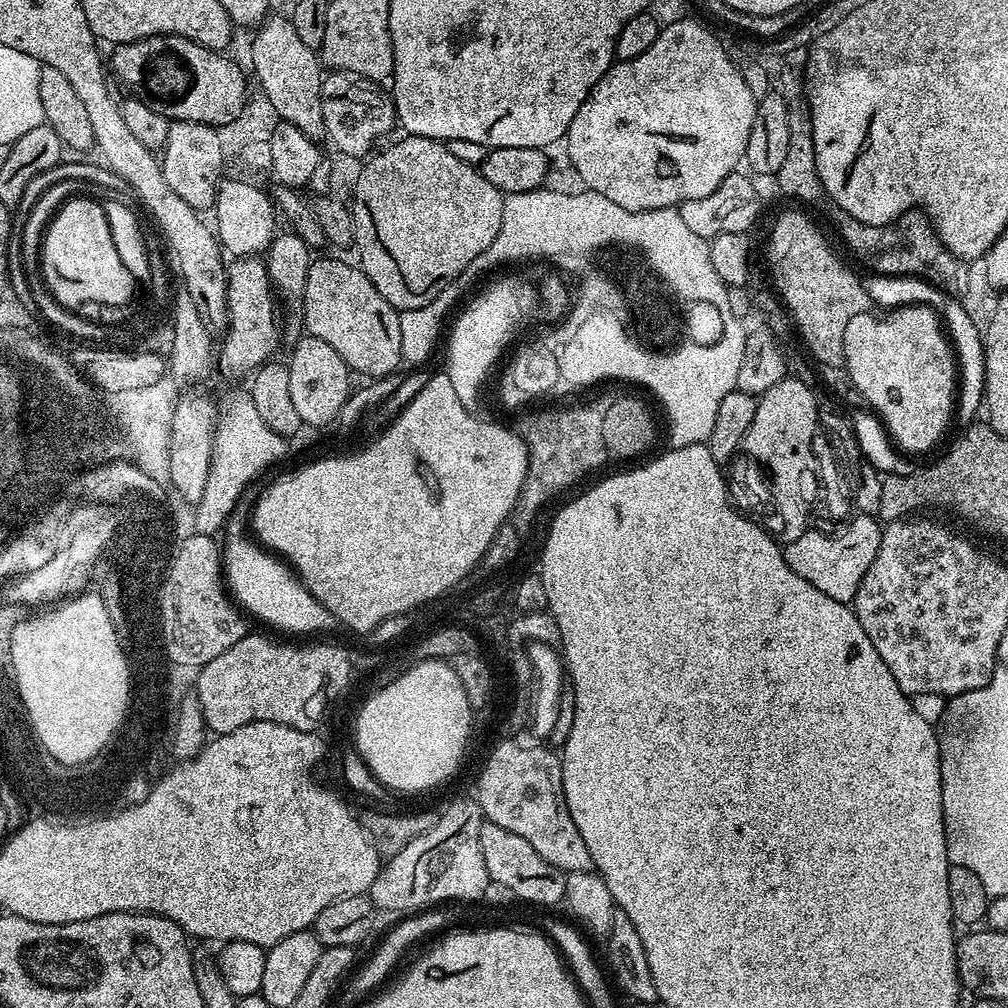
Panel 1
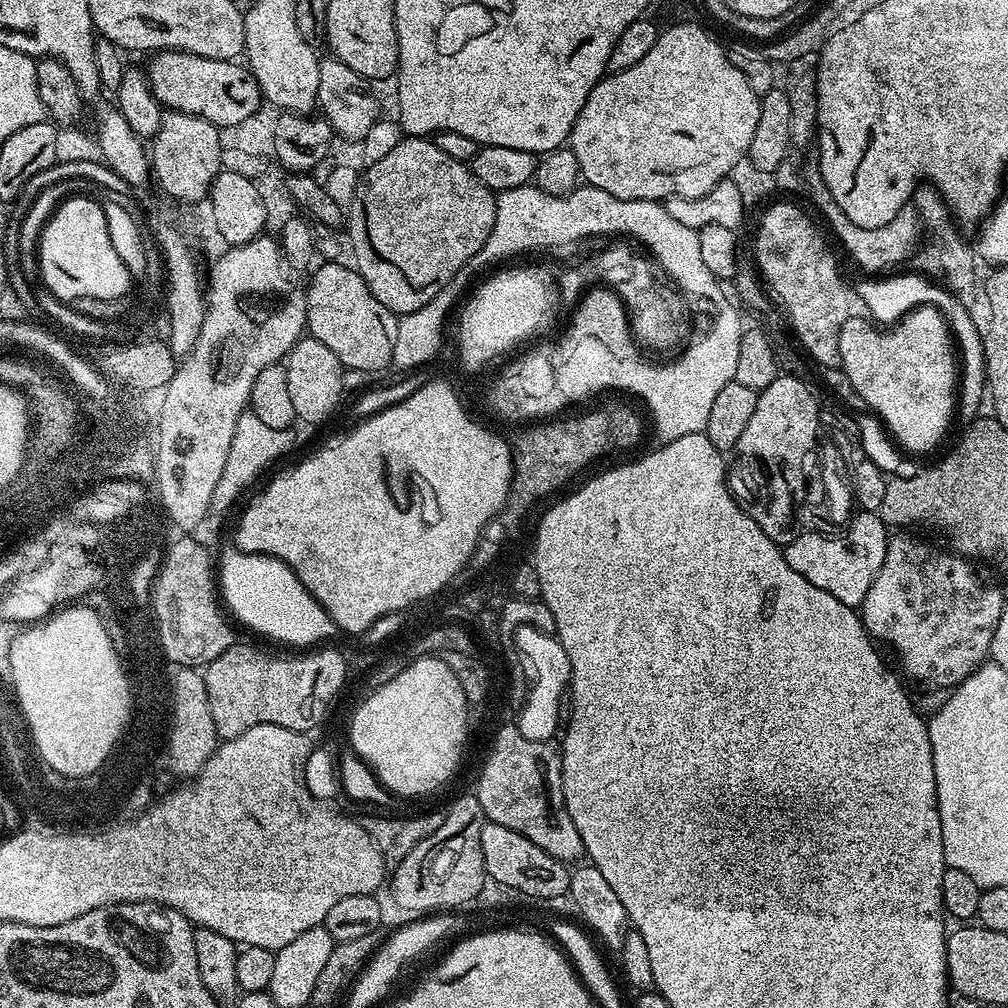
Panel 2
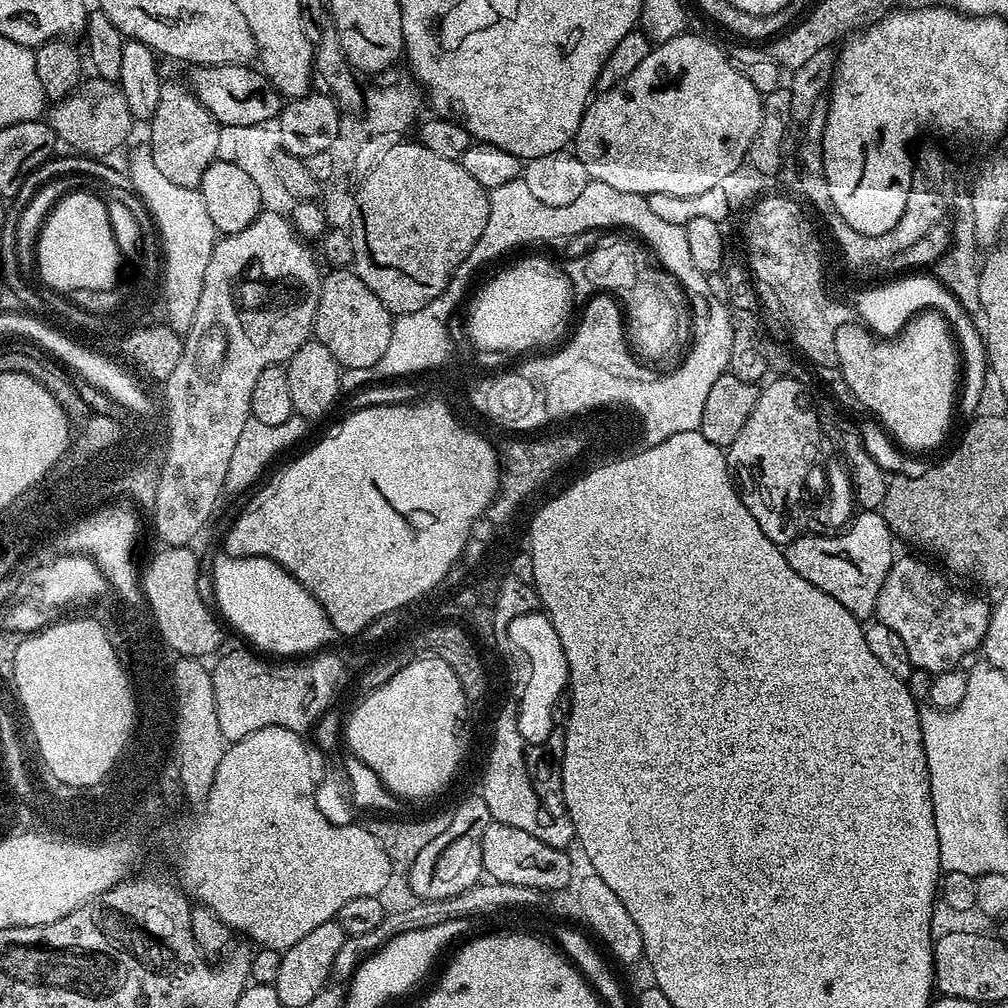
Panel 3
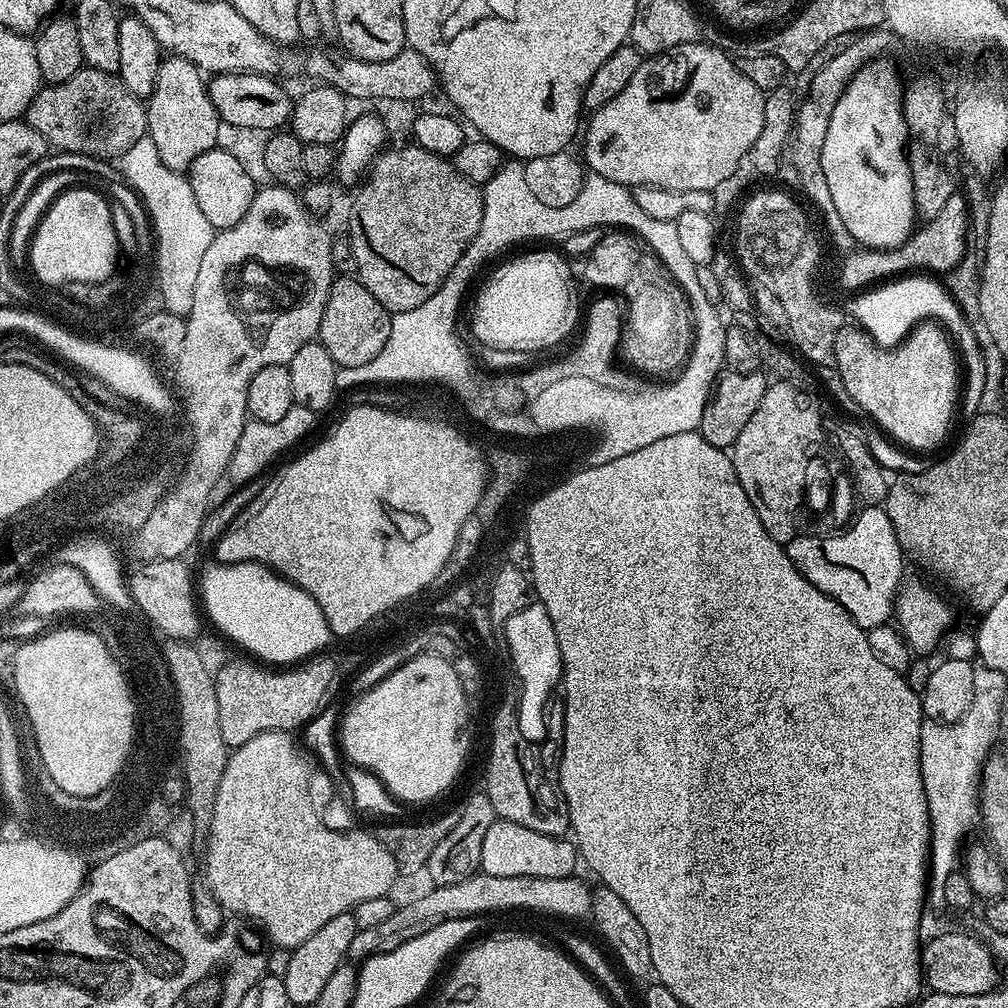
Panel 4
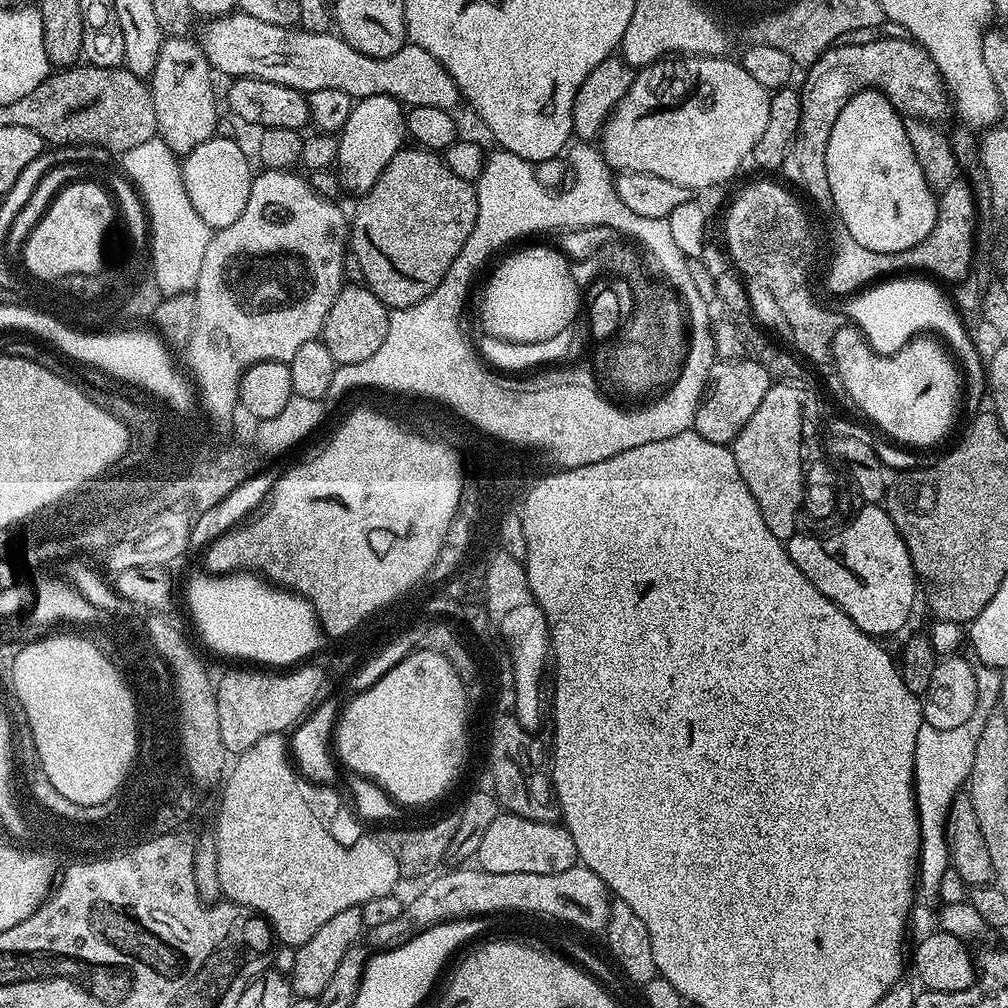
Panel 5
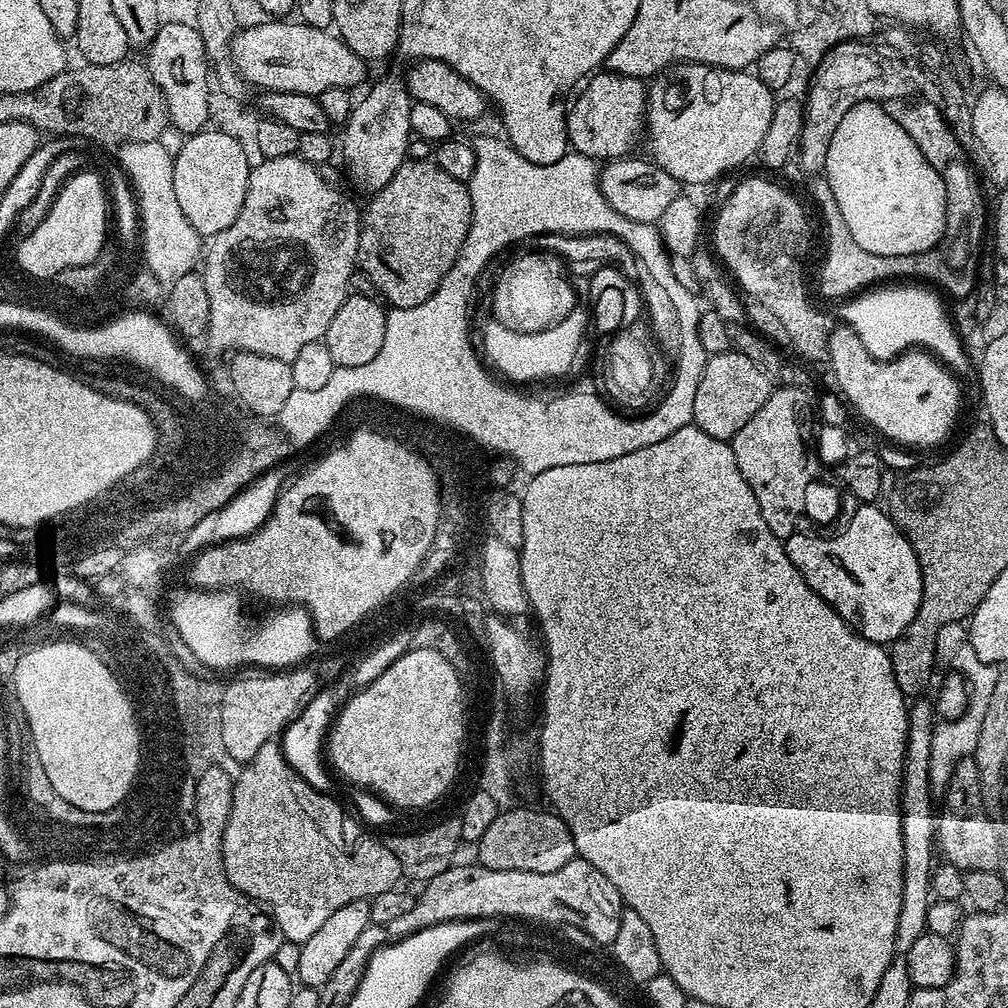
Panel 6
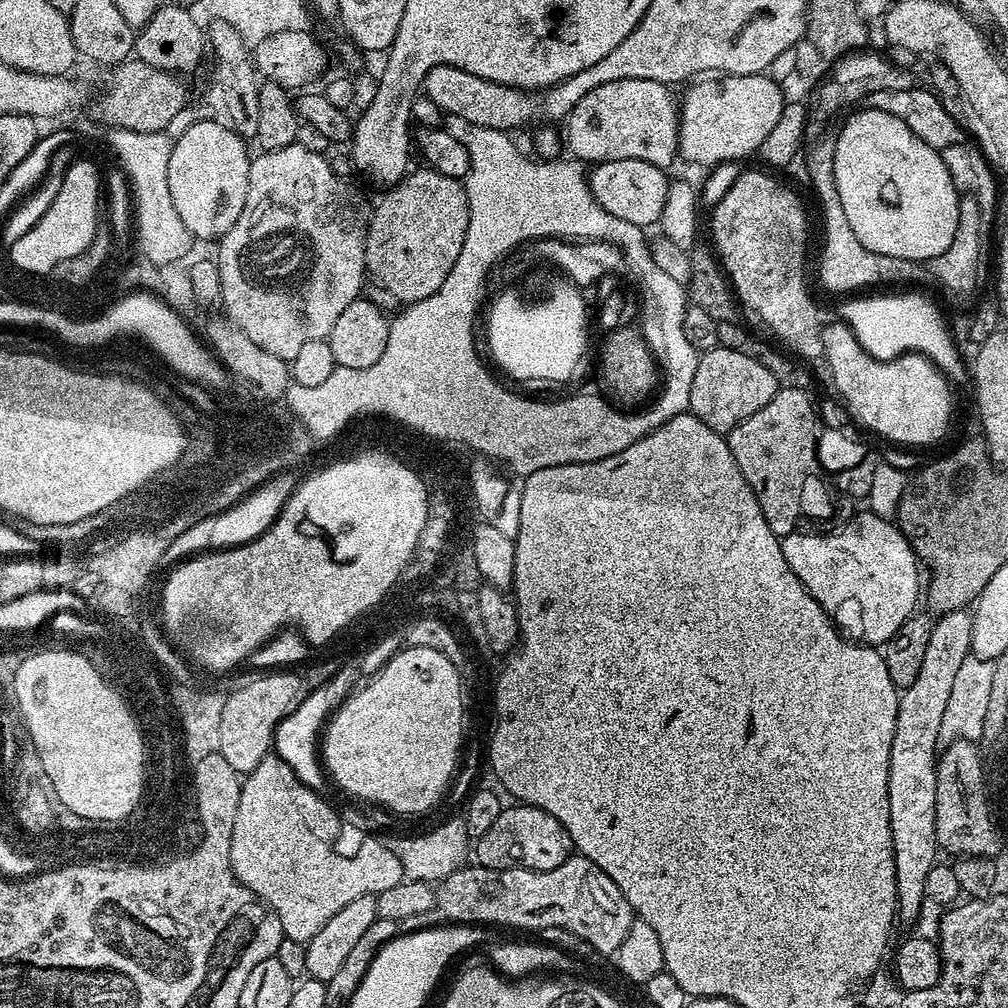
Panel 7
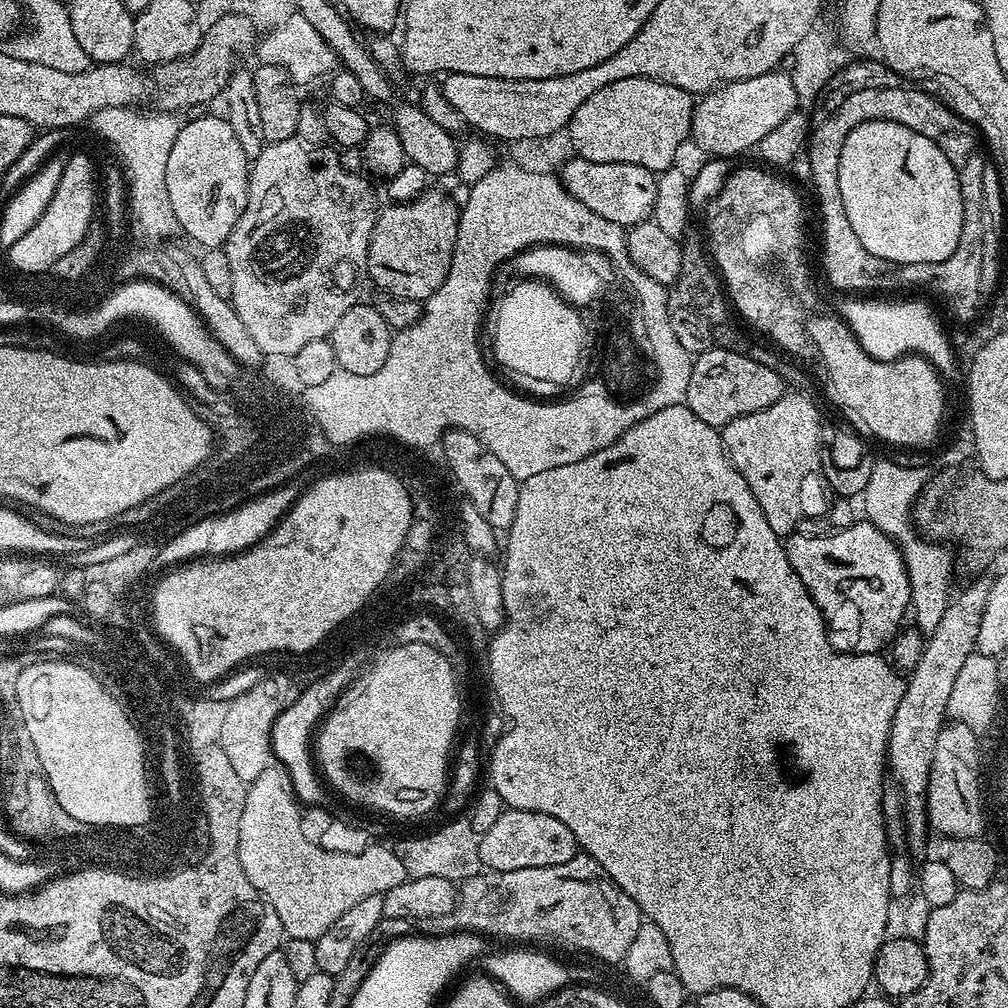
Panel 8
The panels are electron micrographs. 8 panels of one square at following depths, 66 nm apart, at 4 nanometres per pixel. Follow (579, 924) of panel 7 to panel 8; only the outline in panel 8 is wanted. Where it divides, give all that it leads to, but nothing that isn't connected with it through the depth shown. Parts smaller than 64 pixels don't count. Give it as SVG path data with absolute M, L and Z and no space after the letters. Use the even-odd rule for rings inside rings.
M577 854L577 856L570 862L562 862L558 866L546 866L545 868L527 868L526 870L510 870L509 872L494 872L491 870L481 870L477 876L470 876L467 880L463 881L458 888L458 903L450 913L450 920L453 920L455 927L460 930L467 930L470 933L479 934L484 936L505 936L508 940L526 940L522 942L532 942L535 936L547 938L551 932L566 932L570 926L576 926L576 932L582 928L582 924L586 924L586 918L614 918L610 920L610 924L614 926L628 926L628 941L630 936L638 934L638 926L642 922L642 913L640 907L634 902L634 898L630 898L630 894L623 892L619 886L609 878L606 874L604 867L593 857L587 854Z

